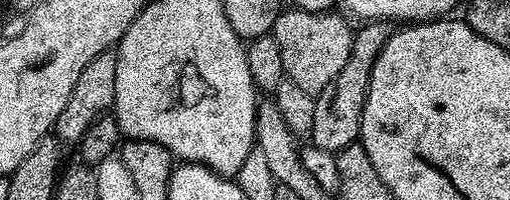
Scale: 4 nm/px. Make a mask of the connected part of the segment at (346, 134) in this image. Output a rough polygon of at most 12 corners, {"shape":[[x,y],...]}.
{"shape":[[354,33],[344,69],[314,98],[313,145],[359,140],[370,68],[391,35]]}

